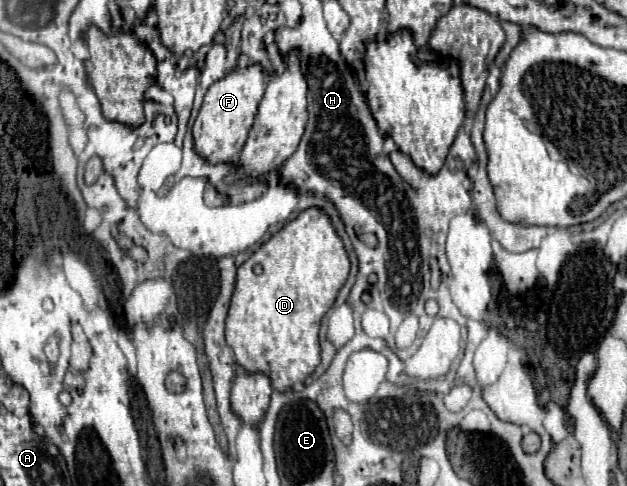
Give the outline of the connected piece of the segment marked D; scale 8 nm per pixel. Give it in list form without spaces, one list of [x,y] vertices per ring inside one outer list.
[[[308,208],[298,218],[288,222],[238,268],[236,288],[226,318],[226,342],[232,348],[236,362],[248,374],[266,374],[272,382],[272,388],[280,392],[292,388],[296,382],[304,382],[320,364],[320,320],[334,304],[336,294],[346,282],[348,272],[348,254],[330,218],[324,212],[320,212],[318,208]]]

